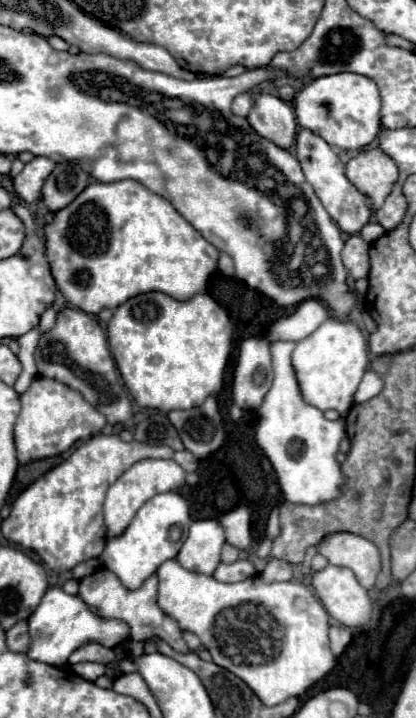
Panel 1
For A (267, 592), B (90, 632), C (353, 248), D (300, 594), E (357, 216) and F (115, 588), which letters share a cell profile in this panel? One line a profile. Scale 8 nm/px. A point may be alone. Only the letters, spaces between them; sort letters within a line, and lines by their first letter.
A D
B
C
E
F

